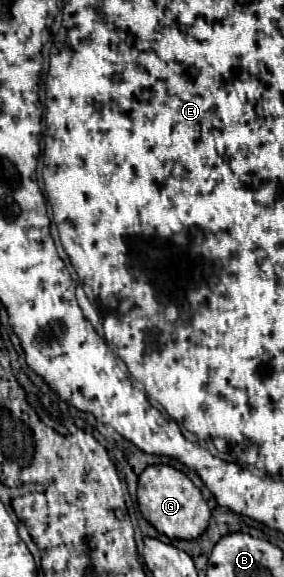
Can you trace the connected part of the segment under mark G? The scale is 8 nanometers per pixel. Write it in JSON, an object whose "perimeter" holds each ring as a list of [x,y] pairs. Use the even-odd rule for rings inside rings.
{"perimeter":[[[148,465],[138,477],[138,507],[142,517],[170,539],[196,539],[200,537],[210,521],[210,509],[200,489],[172,465]]]}

